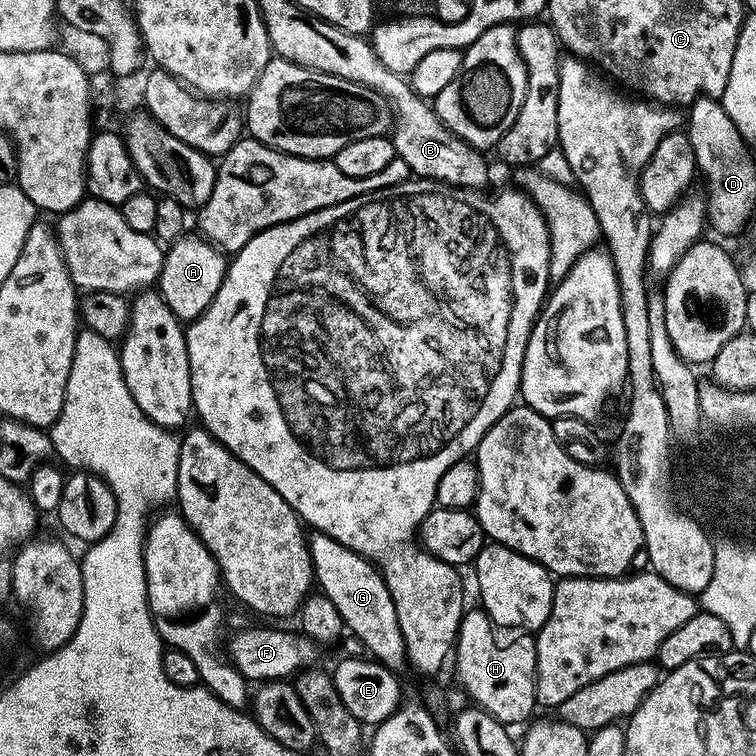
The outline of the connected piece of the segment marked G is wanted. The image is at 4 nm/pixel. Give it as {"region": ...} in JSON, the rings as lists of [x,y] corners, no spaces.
{"region":[[[323,534],[309,535],[308,549],[315,583],[319,591],[330,598],[330,602],[334,602],[338,614],[342,614],[345,629],[364,643],[364,652],[371,659],[393,670],[405,667],[408,655],[402,630],[398,626],[398,614],[394,610],[394,598],[390,598],[390,590],[377,565],[342,546],[342,542]]]}

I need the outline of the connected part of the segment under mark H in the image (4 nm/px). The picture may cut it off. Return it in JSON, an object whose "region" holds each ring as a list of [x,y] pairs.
{"region":[[[482,610],[465,611],[460,623],[460,633],[456,635],[455,660],[456,672],[472,699],[469,701],[475,707],[483,708],[509,726],[523,725],[529,719],[527,716],[532,711],[537,711],[536,642],[527,631],[499,632],[492,619]]]}

